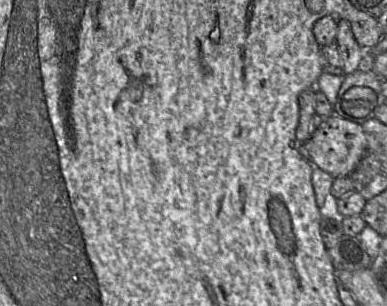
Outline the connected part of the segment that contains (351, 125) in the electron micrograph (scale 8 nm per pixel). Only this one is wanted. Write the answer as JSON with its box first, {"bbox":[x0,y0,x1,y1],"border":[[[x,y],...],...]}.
{"bbox":[305,115,367,179],"border":[[[333,115],[323,122],[305,144],[312,166],[330,174],[334,179],[350,176],[358,167],[367,147],[362,125]]]}

